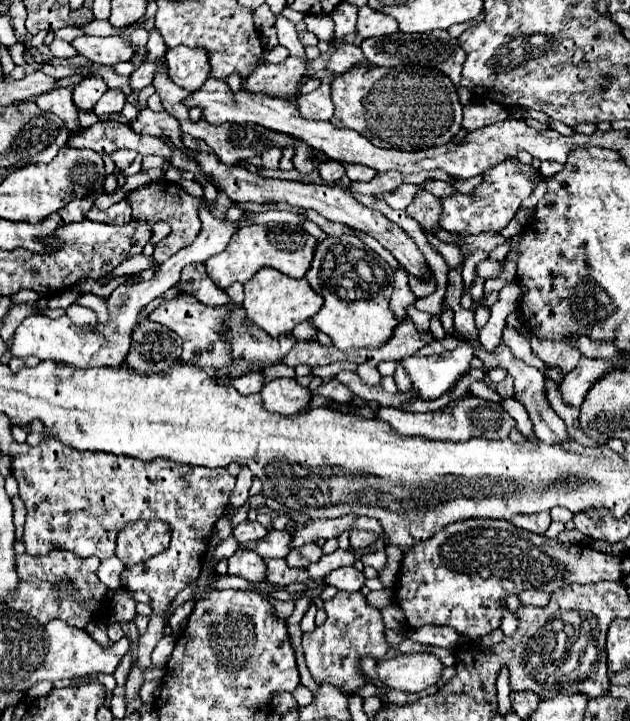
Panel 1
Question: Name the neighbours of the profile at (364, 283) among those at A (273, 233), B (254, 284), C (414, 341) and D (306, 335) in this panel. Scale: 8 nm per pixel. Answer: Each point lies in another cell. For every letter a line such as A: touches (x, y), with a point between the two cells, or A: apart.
A: touches (312, 258)
B: touches (317, 294)
C: touches (381, 345)
D: touches (314, 324)

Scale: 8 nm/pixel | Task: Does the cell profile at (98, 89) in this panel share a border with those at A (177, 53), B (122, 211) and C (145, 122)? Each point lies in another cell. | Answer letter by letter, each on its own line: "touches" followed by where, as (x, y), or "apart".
A: apart
B: apart
C: apart

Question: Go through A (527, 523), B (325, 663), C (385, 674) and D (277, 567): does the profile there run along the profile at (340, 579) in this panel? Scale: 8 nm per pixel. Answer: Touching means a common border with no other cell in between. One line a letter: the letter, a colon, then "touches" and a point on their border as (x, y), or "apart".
A: apart
B: touches (350, 592)
C: apart
D: apart

